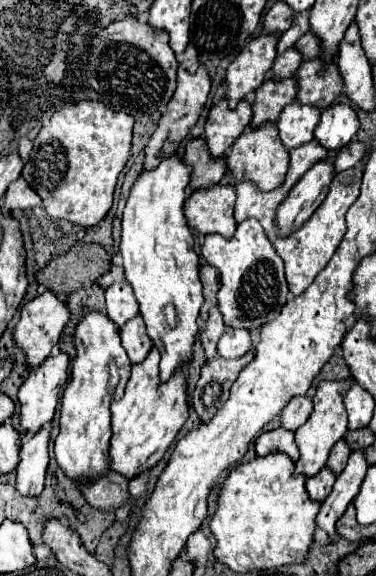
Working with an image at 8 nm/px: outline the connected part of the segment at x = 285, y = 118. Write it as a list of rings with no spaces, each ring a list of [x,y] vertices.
[[[291,102],[279,116],[277,128],[285,148],[295,148],[313,140],[313,130],[319,124],[319,114],[315,106],[307,106],[301,102]]]

